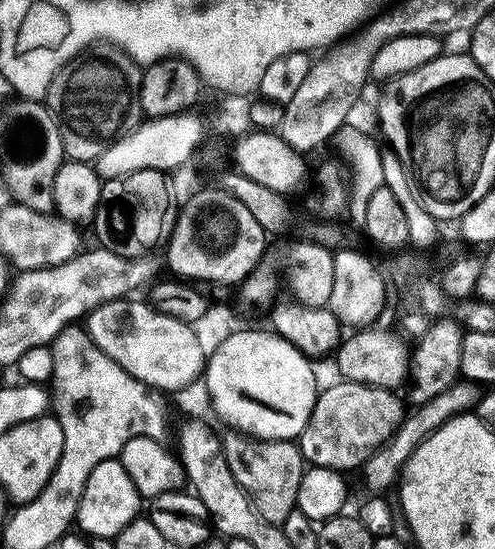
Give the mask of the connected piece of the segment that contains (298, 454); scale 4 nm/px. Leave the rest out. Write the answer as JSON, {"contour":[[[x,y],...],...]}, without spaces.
{"contour":[[[235,431],[228,434],[221,442],[233,479],[247,492],[261,519],[281,527],[289,519],[289,511],[297,508],[297,491],[305,472],[302,448],[294,440],[265,441]]]}

